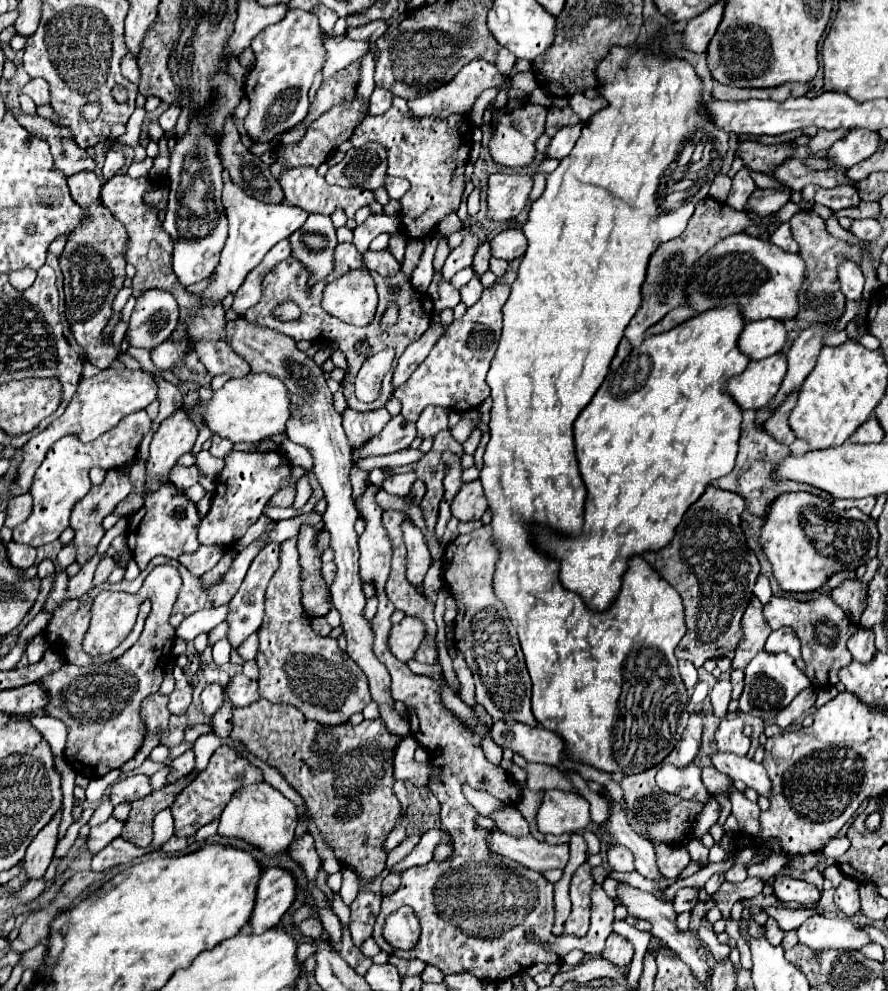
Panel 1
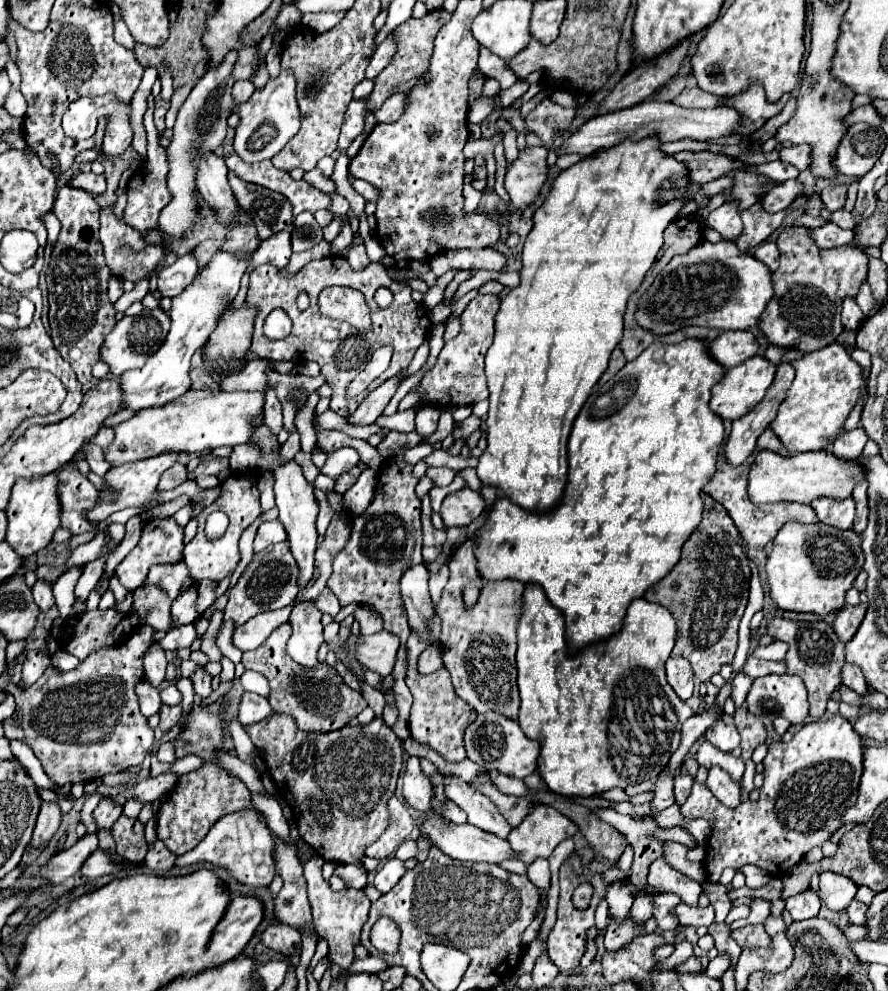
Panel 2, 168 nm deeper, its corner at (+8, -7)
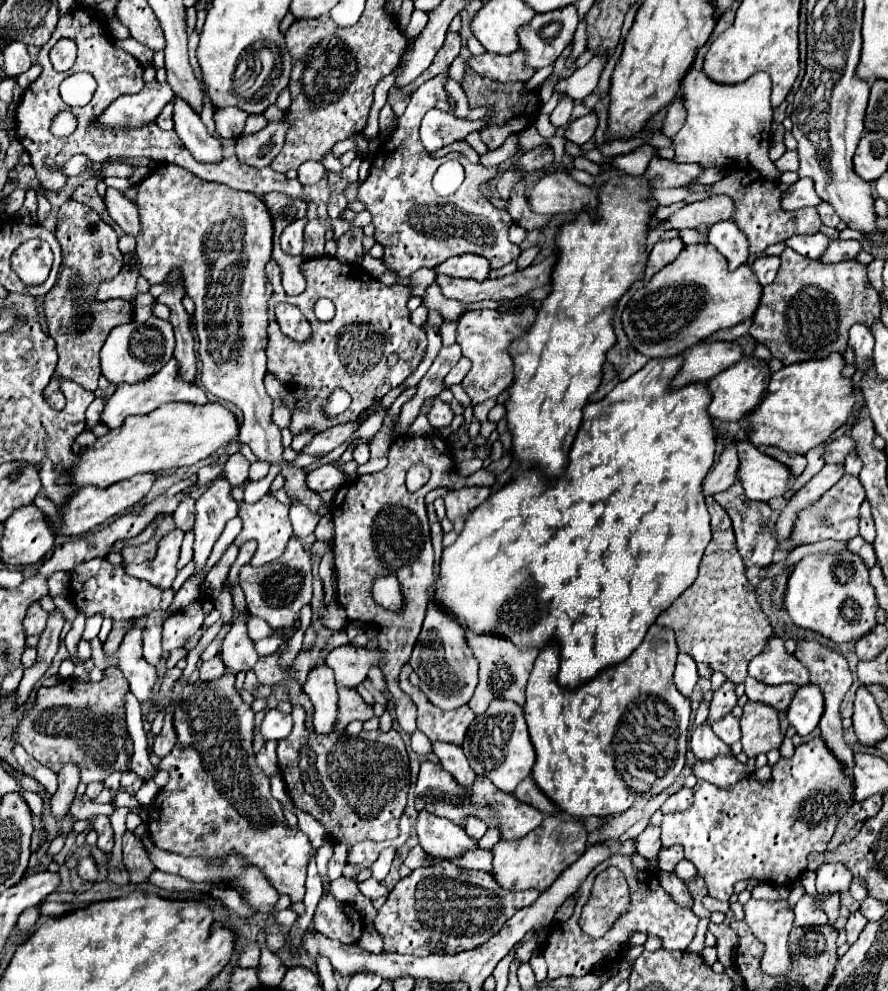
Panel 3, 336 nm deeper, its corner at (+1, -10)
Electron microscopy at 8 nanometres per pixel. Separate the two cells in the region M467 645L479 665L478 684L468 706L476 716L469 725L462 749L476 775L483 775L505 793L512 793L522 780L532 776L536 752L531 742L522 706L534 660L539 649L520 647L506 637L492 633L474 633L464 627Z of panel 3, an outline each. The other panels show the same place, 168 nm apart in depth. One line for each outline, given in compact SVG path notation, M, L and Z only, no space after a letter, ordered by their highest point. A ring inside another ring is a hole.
M464 627L467 645L471 648L479 665L478 684L473 697L469 699L468 706L476 715L482 714L491 705L493 700L510 700L523 706L525 704L527 686L534 660L539 649L534 647L520 647L513 644L506 637L498 637L492 633L474 633L469 627Z
M493 700L491 705L480 715L476 715L466 734L462 749L473 767L476 775L483 775L493 782L494 786L505 793L512 793L522 780L532 776L536 752L531 742L528 726L525 724L522 706L510 700Z

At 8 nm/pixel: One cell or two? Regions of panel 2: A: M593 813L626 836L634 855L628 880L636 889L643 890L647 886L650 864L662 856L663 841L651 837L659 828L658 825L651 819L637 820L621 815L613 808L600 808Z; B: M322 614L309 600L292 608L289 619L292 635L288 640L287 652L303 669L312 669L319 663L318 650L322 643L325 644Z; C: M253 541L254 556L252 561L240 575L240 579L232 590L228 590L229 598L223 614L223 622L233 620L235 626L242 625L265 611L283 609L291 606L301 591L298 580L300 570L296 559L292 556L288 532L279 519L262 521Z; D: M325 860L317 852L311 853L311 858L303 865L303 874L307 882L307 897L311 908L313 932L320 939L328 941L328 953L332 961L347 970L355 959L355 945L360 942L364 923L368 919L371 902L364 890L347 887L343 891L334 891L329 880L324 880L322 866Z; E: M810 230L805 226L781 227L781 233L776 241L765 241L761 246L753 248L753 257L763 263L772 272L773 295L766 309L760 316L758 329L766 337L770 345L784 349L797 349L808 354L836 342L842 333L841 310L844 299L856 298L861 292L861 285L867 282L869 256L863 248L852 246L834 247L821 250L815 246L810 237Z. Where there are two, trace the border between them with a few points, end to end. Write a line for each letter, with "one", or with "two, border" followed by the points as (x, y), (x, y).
A: one
B: one
C: two, border (286, 541), (281, 540), (266, 546), (258, 552), (254, 552)
D: one
E: two, border (775, 241), (778, 249), (778, 266), (772, 272)

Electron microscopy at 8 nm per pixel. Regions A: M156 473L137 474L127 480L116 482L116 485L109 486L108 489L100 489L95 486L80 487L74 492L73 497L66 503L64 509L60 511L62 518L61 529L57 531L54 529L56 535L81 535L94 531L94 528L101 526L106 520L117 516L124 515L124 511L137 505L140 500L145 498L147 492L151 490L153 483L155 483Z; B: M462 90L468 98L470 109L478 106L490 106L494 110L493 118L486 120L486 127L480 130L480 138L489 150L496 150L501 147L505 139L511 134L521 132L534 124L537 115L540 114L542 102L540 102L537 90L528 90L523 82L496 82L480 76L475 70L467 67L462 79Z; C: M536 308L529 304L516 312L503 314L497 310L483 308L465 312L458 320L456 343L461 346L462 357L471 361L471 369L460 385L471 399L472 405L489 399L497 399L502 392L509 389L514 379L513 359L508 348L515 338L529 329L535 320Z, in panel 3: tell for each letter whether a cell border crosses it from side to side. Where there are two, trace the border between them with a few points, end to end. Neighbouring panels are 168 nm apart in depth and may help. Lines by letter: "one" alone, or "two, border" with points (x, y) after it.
A: one
B: one
C: one

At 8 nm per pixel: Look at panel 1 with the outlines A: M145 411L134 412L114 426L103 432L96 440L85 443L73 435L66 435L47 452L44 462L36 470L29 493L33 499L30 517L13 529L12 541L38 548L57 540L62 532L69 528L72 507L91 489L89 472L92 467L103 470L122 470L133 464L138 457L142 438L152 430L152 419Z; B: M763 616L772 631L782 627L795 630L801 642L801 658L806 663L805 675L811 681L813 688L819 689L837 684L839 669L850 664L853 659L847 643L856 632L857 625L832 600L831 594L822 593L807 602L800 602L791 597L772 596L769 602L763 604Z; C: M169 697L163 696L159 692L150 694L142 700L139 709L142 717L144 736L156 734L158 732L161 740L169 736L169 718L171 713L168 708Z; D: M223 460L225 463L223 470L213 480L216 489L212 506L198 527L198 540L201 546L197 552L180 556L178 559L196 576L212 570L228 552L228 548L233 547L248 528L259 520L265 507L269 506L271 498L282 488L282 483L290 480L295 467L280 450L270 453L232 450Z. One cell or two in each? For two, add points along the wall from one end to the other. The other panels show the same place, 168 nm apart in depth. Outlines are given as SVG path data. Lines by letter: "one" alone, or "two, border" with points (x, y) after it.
A: one
B: one
C: one
D: two, border (201, 545), (223, 544), (227, 548)

